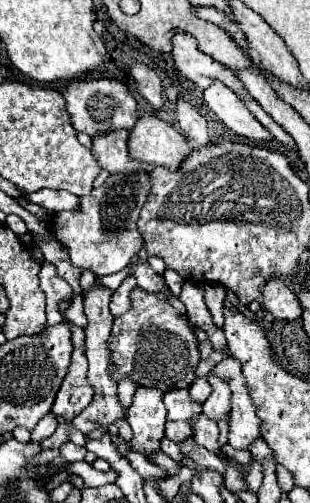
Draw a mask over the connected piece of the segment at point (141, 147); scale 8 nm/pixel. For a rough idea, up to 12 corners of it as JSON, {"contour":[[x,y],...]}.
{"contour":[[158,116],[128,136],[130,156],[176,168],[188,140]]}

